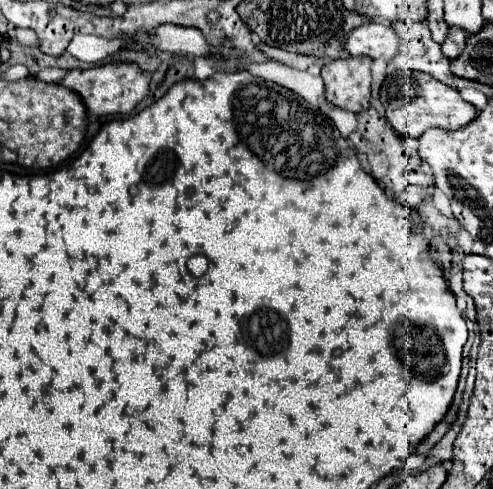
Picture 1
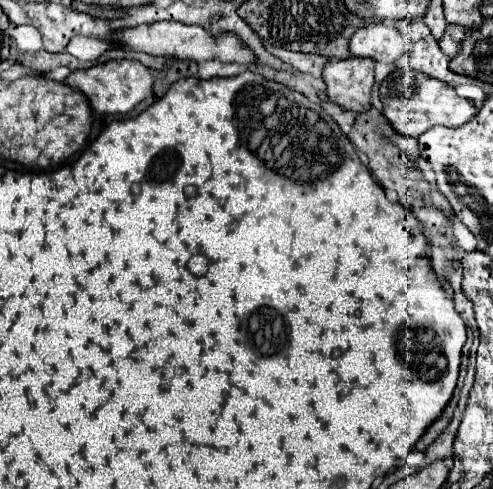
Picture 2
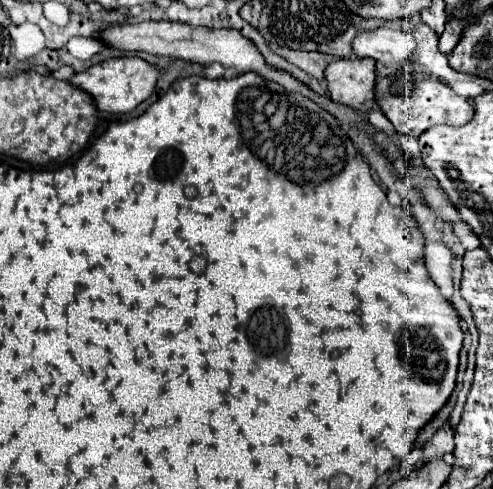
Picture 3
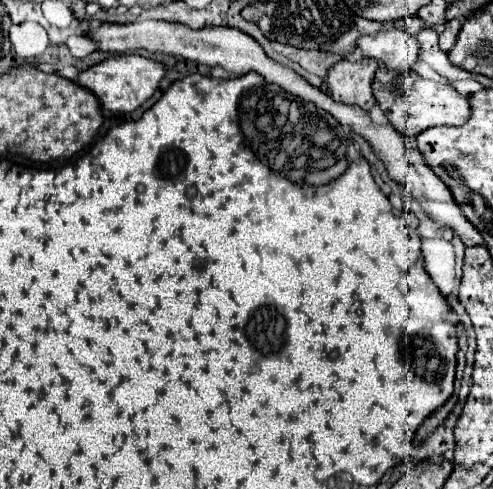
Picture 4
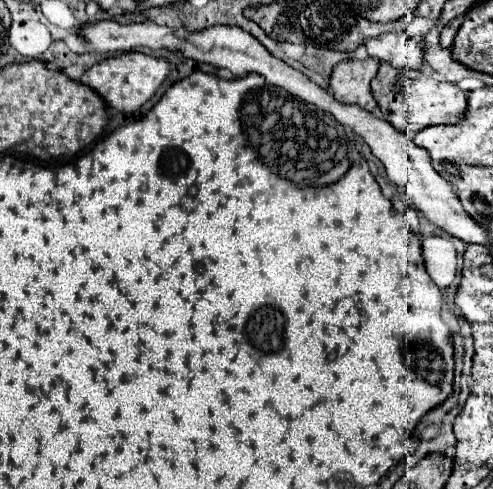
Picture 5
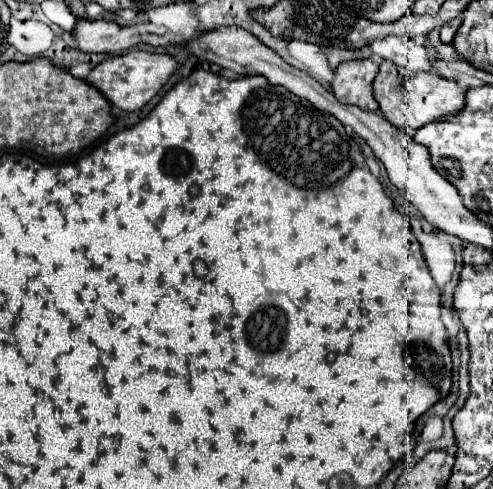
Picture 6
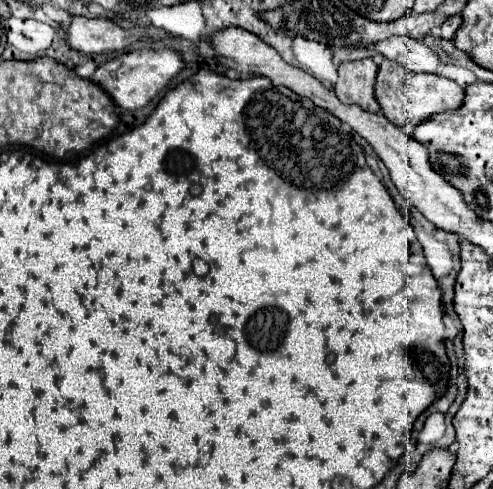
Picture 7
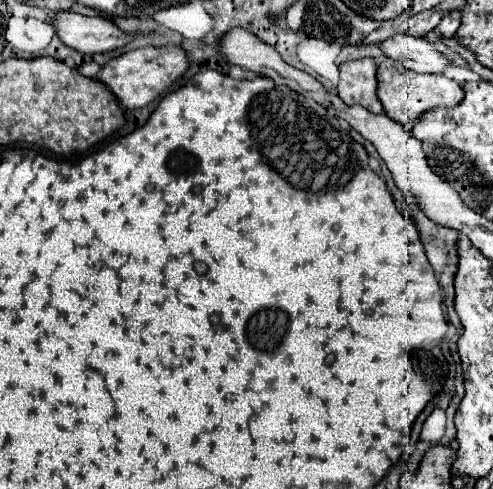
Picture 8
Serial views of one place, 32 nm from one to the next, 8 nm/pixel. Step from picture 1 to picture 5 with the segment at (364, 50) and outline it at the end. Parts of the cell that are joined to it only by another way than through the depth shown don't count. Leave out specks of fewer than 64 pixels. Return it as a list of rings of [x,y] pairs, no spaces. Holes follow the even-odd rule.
[[[386,32],[384,36],[364,40],[368,56],[388,62],[394,68],[416,70],[424,60],[424,50],[406,32]]]

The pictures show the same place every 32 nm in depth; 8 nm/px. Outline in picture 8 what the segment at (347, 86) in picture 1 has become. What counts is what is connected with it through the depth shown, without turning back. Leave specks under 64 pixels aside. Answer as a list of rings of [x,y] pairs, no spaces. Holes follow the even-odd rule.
[[[362,58],[340,64],[340,82],[336,86],[344,104],[358,104],[374,114],[382,112],[382,104],[376,96],[376,62],[374,58]]]

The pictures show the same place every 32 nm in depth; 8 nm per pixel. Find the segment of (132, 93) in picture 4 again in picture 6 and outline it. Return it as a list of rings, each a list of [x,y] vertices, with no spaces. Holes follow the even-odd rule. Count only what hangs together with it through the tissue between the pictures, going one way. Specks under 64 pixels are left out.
[[[130,50],[122,56],[108,58],[98,66],[94,66],[90,74],[84,78],[84,82],[92,84],[112,106],[124,112],[134,112],[134,110],[140,110],[146,102],[150,102],[156,96],[156,92],[174,74],[174,70],[176,70],[176,60],[170,58],[168,54],[150,54],[144,50]]]

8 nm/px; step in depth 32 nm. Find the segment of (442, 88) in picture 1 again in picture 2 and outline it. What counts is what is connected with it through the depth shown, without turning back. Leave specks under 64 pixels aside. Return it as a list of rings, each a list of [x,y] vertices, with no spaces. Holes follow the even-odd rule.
[[[394,72],[390,74],[380,86],[380,100],[384,106],[384,116],[392,124],[392,128],[400,134],[418,138],[432,126],[446,126],[458,128],[470,122],[476,116],[476,106],[464,98],[460,98],[452,86],[430,78],[430,76],[416,76],[416,72]]]

